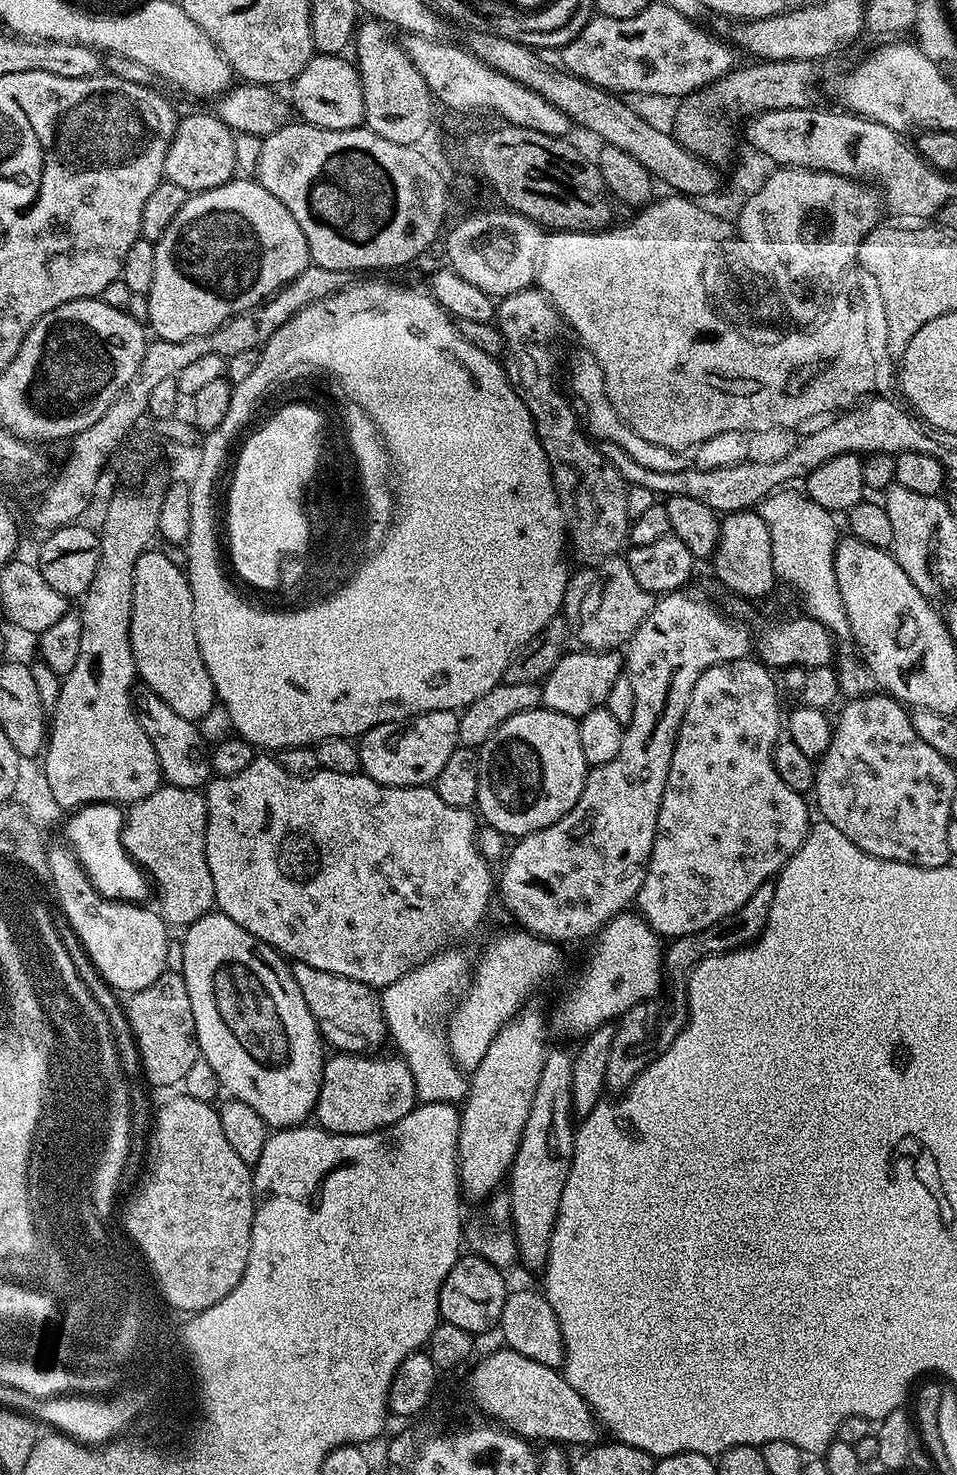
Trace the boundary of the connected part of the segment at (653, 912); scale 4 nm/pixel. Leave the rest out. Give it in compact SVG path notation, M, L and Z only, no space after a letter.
M756 658L735 660L729 664L715 664L702 674L702 678L698 678L698 682L694 686L694 694L690 694L686 714L682 718L680 729L676 735L674 754L670 758L670 774L666 778L666 790L662 794L662 806L658 810L658 826L654 834L652 853L648 859L646 878L634 901L635 907L640 907L637 908L639 915L644 917L644 921L661 938L675 938L701 932L722 922L742 906L746 906L750 894L754 894L754 890L758 890L758 886L769 883L773 878L779 876L781 870L786 866L786 862L790 862L790 858L794 858L798 846L802 846L802 842L808 836L810 819L808 820L808 804L804 801L807 799L801 793L790 790L790 786L786 786L786 782L782 782L776 769L776 746L782 739L782 712L780 716L780 698L782 699L782 696L778 691L777 677L774 678L771 675L775 676Z

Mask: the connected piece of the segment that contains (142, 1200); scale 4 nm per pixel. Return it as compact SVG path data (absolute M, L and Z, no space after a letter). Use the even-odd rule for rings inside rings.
M177 1094L154 1112L148 1144L148 1173L140 1189L128 1200L122 1228L142 1253L149 1268L159 1273L168 1306L179 1305L180 1314L195 1314L222 1302L242 1278L250 1258L252 1219L256 1213L256 1194L252 1186L253 1169L226 1142L220 1113L212 1104Z

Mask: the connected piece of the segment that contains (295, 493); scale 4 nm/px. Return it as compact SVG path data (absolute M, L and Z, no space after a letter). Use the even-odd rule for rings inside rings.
M288 408L288 410L287 410L287 411L284 411L284 412L281 412L281 414L280 414L280 416L278 416L278 417L277 417L277 418L276 418L276 420L271 420L271 421L266 421L266 422L264 422L264 423L263 423L263 424L262 424L262 426L261 426L261 430L260 430L260 431L259 431L259 436L257 436L257 438L255 438L255 439L253 439L253 440L252 440L252 441L251 441L251 443L248 443L248 448L245 448L245 454L244 454L244 459L241 459L241 458L239 458L239 457L237 457L237 456L236 456L236 457L235 457L235 460L234 460L234 466L235 466L235 467L236 467L236 469L234 469L234 470L233 470L233 472L232 472L232 485L230 485L230 486L229 486L229 488L228 488L228 544L227 544L227 540L226 540L226 552L227 552L227 555L228 555L228 552L229 552L229 554L230 554L230 555L232 555L232 568L233 568L233 570L234 570L234 571L236 571L236 572L237 572L237 574L238 574L238 575L240 575L240 576L241 576L241 578L242 578L242 579L244 579L244 580L245 580L245 582L246 582L246 583L248 583L248 584L249 584L249 586L251 586L251 587L252 587L252 588L253 588L253 589L255 589L255 588L256 588L256 587L258 587L258 586L259 586L259 585L270 585L270 584L273 584L273 581L274 581L274 580L276 580L276 570L277 570L277 565L278 565L278 564L279 564L279 560L280 560L280 556L284 556L284 554L285 554L285 552L292 552L292 550L293 550L293 549L298 549L298 548L300 548L300 546L301 546L301 545L302 545L302 544L304 544L304 537L305 537L305 535L306 535L306 533L307 533L307 528L306 528L306 527L304 527L304 525L303 525L303 524L302 524L302 523L303 523L303 520L304 520L304 518L303 518L303 517L301 517L301 516L300 516L300 513L299 513L299 505L298 505L298 499L299 499L299 488L301 488L301 487L303 487L303 483L304 483L304 480L306 480L306 479L307 479L307 478L308 478L308 476L311 476L311 473L312 473L312 467L314 467L314 463L315 463L315 457L316 457L316 452L317 452L317 451L316 451L316 448L318 448L318 447L319 447L319 445L320 445L320 420L319 420L319 419L317 419L317 415L316 415L316 412L312 412L312 411L309 411L309 410L308 410L308 408ZM275 446L276 446L276 450L277 450L277 452L278 452L278 453L280 453L280 454L284 454L284 453L286 453L286 466L285 466L285 468L284 468L284 467L282 467L282 466L280 466L280 465L282 465L282 464L283 464L283 462L284 462L284 458L283 458L283 456L282 456L282 455L280 455L280 454L278 454L278 455L276 455L276 456L274 456L274 448L275 448Z

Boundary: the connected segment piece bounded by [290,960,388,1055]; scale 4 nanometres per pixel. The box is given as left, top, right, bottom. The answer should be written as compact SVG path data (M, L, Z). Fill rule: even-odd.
M301 960L291 963L292 977L298 983L303 998L306 1000L307 1008L320 1030L323 1041L335 1051L349 1055L367 1055L379 1051L378 1049L387 1041L387 1028L384 1015L381 1010L380 997L375 989L368 984L358 982L356 979L344 978L341 975L332 975L328 971L318 971L316 967L310 966Z

